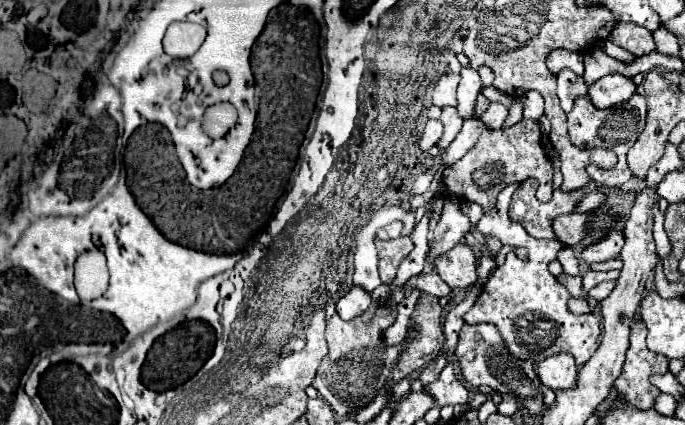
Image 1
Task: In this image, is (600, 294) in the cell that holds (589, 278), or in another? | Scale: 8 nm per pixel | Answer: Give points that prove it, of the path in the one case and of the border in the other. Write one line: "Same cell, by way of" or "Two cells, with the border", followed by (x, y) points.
Two cells, with the border (589, 297), (589, 292), (592, 288), (594, 288), (594, 286), (602, 284), (602, 282), (605, 281), (616, 280)

